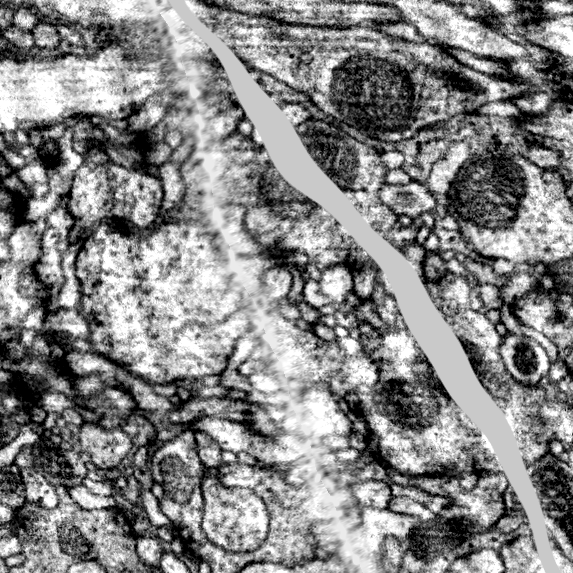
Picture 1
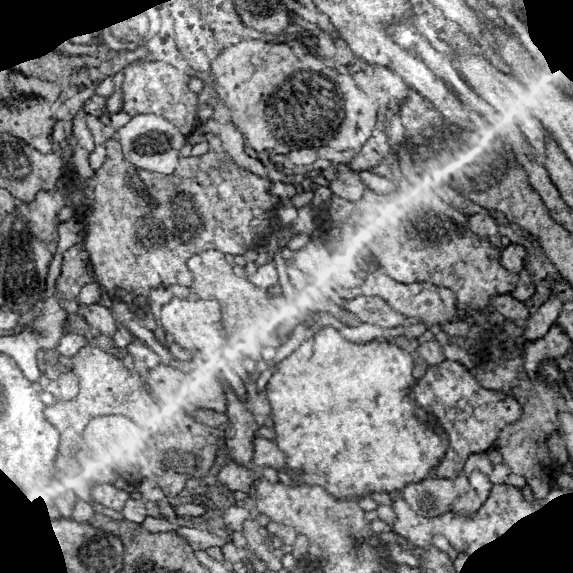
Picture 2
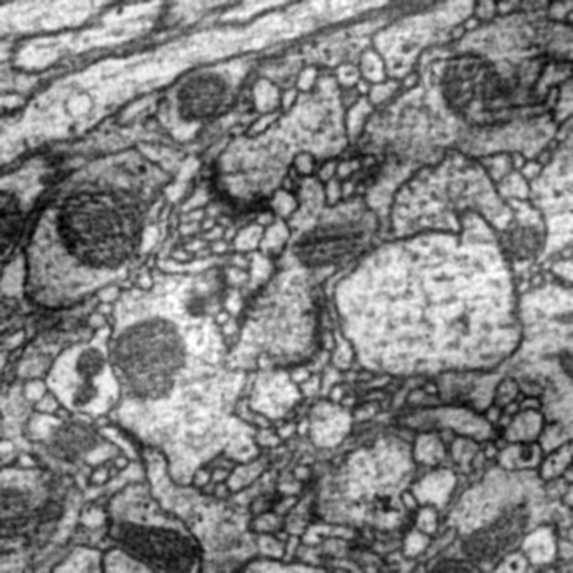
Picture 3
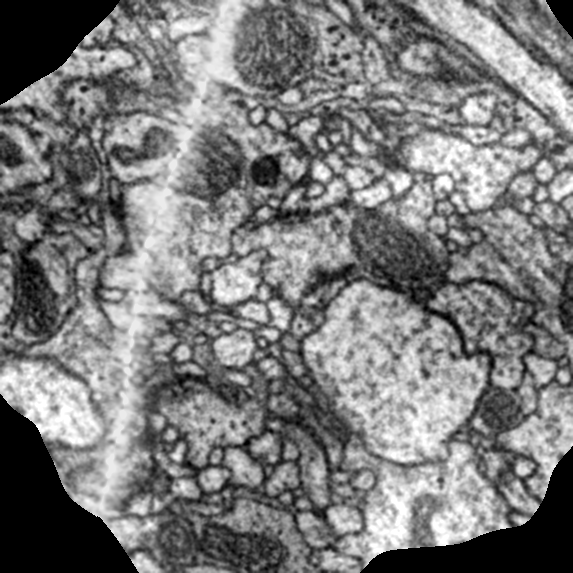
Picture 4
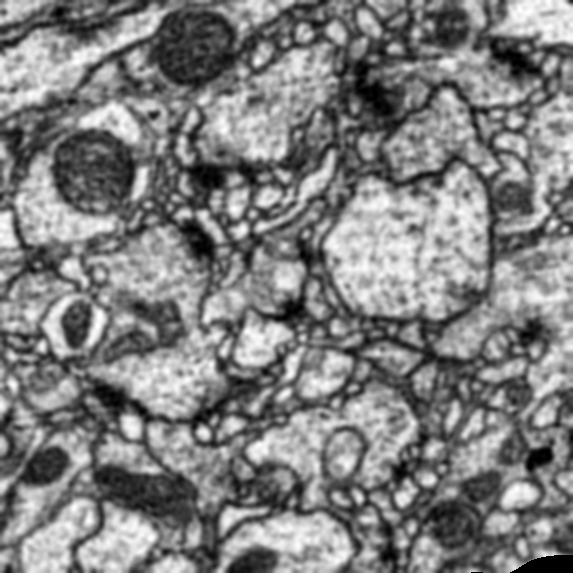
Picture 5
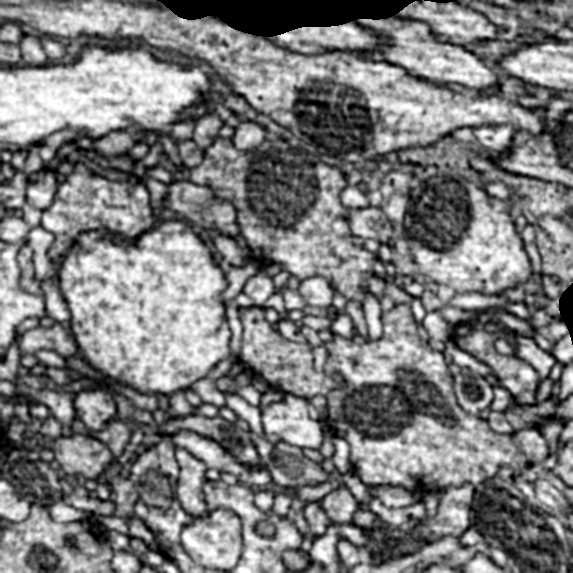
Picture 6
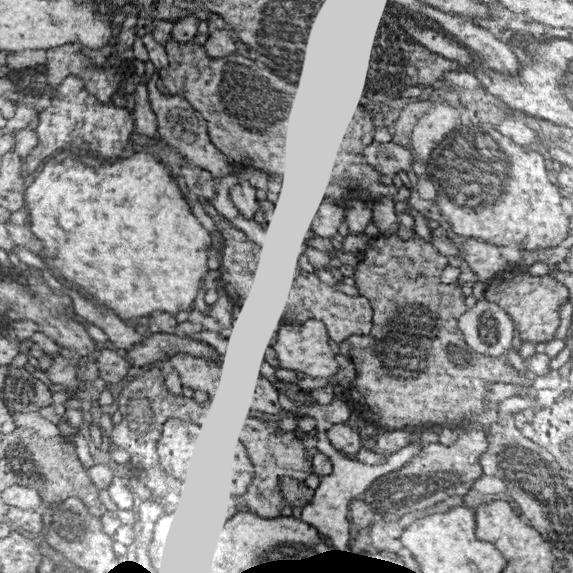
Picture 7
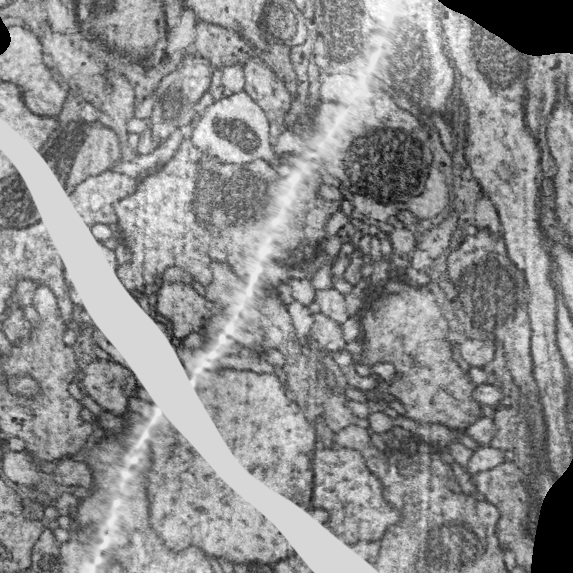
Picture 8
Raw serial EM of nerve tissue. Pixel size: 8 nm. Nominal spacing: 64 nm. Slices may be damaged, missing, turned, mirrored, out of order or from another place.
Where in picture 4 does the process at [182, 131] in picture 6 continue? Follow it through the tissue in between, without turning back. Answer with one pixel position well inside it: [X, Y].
[544, 171]

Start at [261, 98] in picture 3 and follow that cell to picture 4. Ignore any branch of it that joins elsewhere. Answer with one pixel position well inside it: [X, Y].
[478, 110]

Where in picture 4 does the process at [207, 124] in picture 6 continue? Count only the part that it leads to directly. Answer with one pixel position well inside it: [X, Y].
[516, 138]

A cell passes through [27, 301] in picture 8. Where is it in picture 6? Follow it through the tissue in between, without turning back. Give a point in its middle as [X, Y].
[317, 521]

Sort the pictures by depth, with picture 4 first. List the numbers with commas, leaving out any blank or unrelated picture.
4, 3, 8, 5, 2, 7, 1, 6

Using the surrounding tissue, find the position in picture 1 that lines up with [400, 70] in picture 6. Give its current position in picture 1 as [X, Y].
[440, 46]

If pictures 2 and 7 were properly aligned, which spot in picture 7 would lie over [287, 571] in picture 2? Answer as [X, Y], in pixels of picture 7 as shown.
[8, 355]

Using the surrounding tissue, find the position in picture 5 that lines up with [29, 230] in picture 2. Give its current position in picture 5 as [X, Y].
[119, 468]

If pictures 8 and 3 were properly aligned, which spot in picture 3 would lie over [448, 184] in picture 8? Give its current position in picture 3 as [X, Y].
[106, 159]

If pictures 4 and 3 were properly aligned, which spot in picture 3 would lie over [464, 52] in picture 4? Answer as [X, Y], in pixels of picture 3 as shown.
[205, 73]

